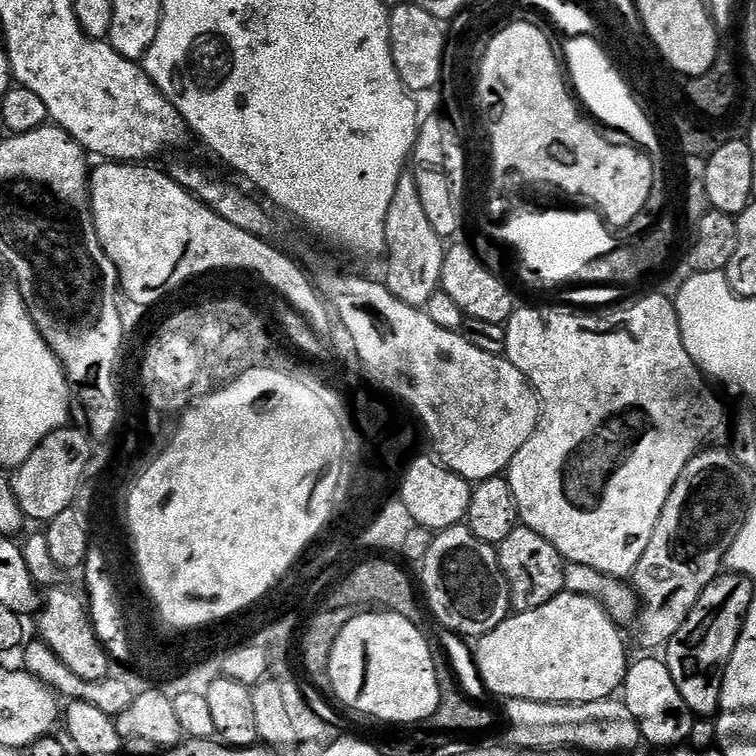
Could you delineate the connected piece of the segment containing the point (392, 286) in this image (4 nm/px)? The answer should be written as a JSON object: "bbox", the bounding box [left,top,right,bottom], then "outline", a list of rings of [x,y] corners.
{"bbox":[386,170,446,309],"outline":[[[410,170],[398,178],[394,199],[390,210],[386,210],[386,257],[388,256],[388,277],[386,283],[390,294],[410,306],[427,309],[430,298],[441,291],[440,275],[446,251],[446,240],[430,226],[426,209],[422,207],[422,197],[418,194],[418,182]]]}

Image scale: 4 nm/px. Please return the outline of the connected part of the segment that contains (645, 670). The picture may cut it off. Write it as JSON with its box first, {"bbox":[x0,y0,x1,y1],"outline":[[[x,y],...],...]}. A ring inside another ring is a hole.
{"bbox":[622,654,694,748],"outline":[[[648,654],[645,660],[633,659],[624,675],[622,699],[624,705],[634,714],[634,722],[638,722],[638,730],[645,741],[648,740],[656,748],[672,748],[675,744],[683,745],[690,734],[690,726],[694,719],[690,706],[686,706],[686,698],[674,686],[674,678],[670,678],[670,670],[663,659],[655,660],[655,655]]]}

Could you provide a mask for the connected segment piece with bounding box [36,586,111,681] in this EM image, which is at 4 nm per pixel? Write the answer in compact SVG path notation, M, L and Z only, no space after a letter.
M60 586L53 587L45 595L36 618L39 639L48 644L54 650L54 654L61 658L78 678L87 681L107 679L111 673L110 658L92 628L91 613L81 597L79 599L74 593L62 589Z

